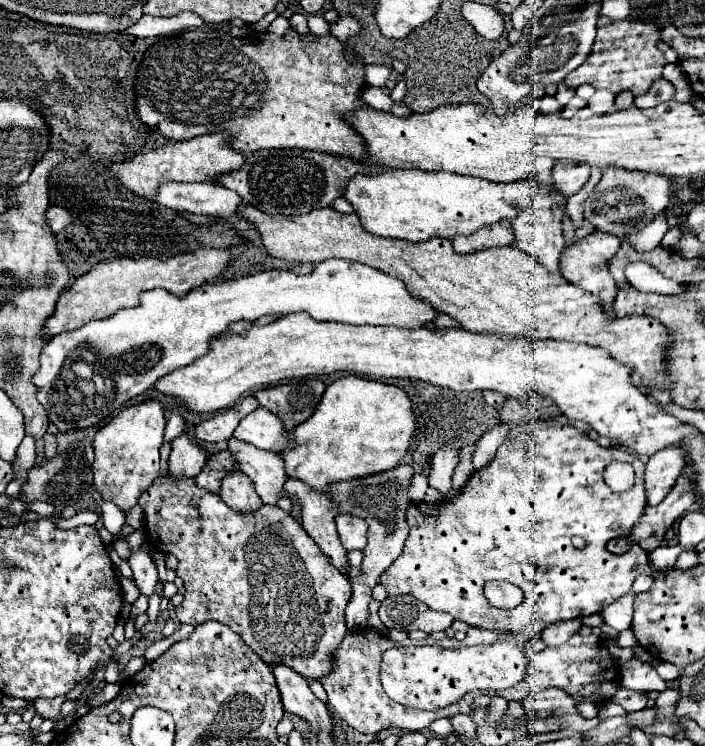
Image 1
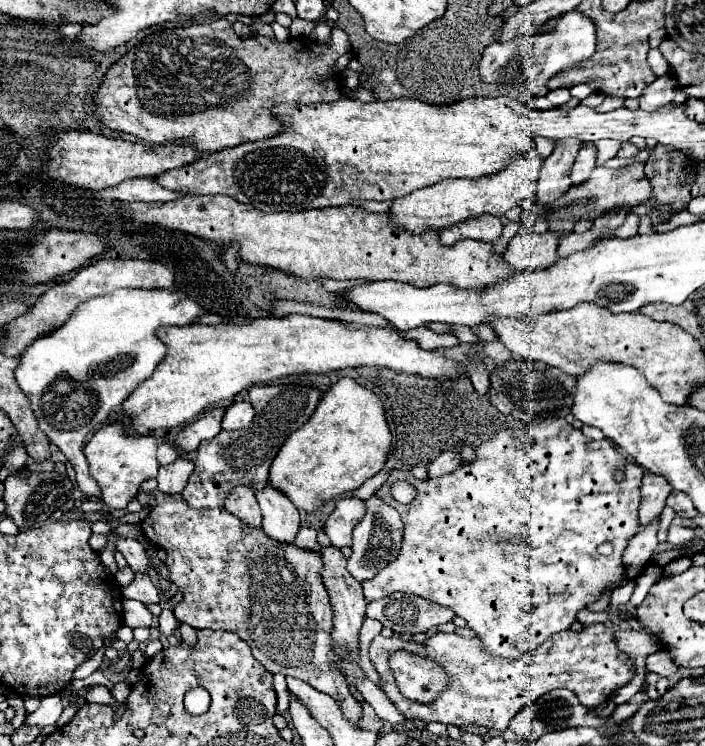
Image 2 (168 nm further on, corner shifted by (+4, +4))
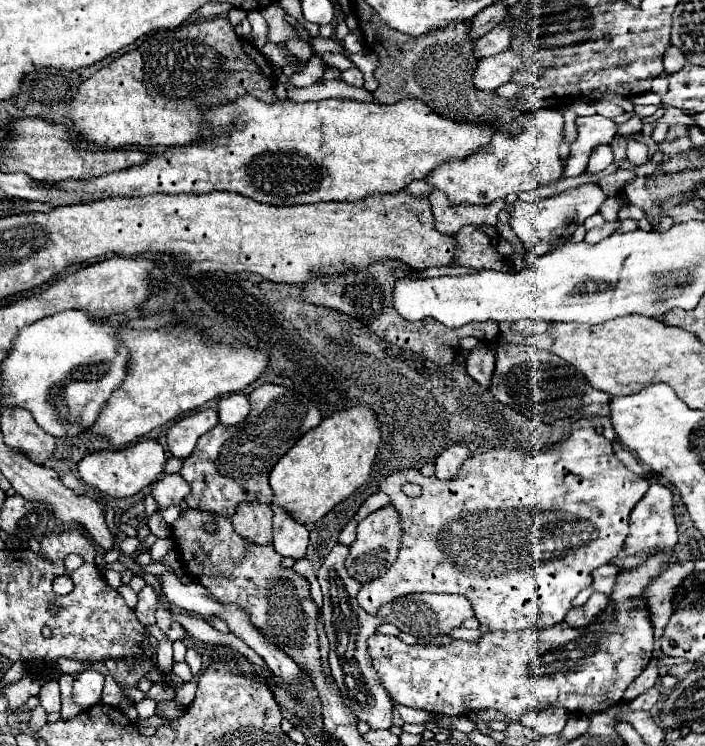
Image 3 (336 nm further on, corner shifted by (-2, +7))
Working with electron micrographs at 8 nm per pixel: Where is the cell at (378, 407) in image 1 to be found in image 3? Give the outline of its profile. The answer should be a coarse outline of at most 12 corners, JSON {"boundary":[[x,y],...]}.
{"boundary":[[323,419],[271,471],[273,505],[319,521],[369,479],[379,421]]}

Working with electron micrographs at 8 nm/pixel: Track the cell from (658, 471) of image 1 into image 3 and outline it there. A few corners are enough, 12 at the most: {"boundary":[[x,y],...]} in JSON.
{"boundary":[[671,491],[631,511],[587,629],[405,645],[375,633],[395,703],[437,715],[607,711],[653,657],[641,595],[675,561]]}

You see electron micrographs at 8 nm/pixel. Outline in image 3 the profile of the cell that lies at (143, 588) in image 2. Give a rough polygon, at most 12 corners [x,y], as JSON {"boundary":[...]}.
{"boundary":[[151,585],[139,593],[133,611],[143,625],[155,623],[157,593]]}

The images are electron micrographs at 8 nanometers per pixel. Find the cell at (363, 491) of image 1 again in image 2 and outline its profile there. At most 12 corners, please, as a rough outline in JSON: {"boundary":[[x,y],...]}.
{"boundary":[[377,494],[353,530],[347,570],[359,582],[399,556],[403,522]]}

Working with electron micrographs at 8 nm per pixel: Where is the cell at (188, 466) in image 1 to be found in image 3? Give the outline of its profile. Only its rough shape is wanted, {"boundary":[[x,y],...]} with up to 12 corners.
{"boundary":[[179,473],[155,481],[151,495],[161,511],[189,493]]}

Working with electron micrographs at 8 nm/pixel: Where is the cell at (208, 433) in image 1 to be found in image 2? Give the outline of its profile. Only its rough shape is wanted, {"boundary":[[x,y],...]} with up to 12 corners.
{"boundary":[[213,408],[187,424],[175,444],[197,450],[221,432],[225,408]]}

